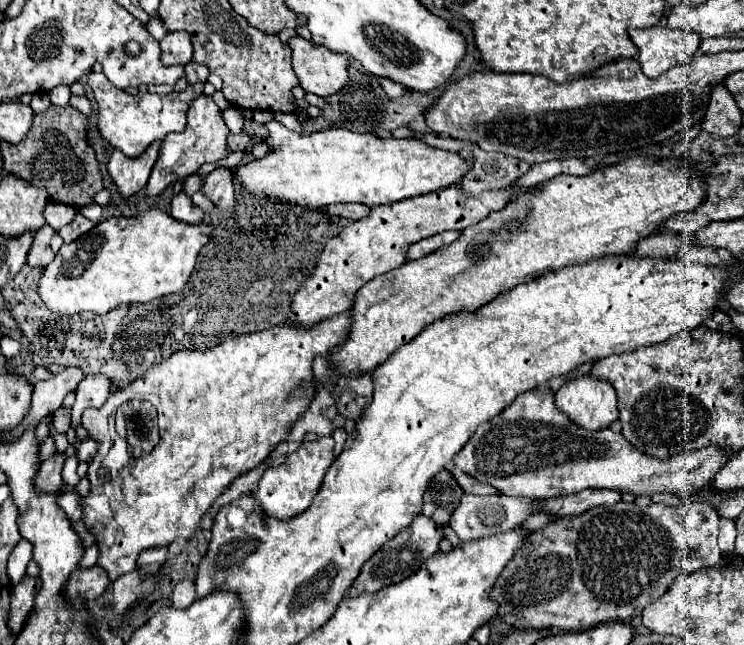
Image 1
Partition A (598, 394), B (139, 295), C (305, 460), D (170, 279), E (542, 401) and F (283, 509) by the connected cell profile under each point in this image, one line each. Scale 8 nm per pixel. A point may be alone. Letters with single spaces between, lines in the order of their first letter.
A
B D
C F
E

